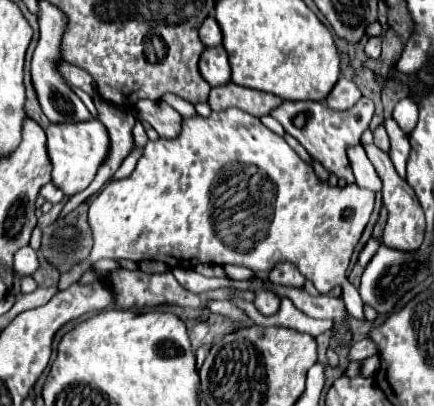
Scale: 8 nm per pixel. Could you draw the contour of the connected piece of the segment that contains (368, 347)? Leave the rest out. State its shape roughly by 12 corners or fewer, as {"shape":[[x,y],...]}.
{"shape":[[369,339],[351,345],[349,363],[375,355]]}

